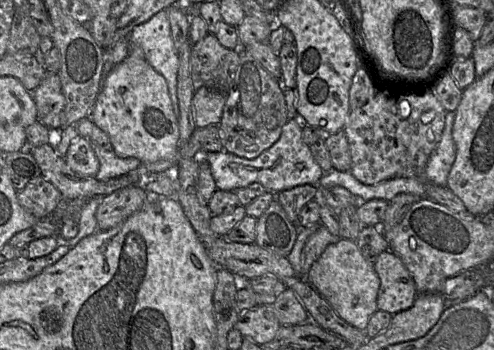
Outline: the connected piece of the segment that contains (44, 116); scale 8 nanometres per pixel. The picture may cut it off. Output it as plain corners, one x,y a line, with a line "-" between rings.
47,72
39,86
32,92
38,121
49,129
61,129
61,114
65,96
57,73

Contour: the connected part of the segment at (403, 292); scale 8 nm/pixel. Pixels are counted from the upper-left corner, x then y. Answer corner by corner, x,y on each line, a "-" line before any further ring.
389,249
382,252
373,265
381,282
377,310
394,315
411,308
419,293
400,257

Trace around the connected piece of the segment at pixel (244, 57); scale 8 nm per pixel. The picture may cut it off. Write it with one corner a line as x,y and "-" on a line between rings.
239,50
239,62
233,86
226,94
222,117
218,124
223,149
237,156
256,158
280,137
289,120
280,81
273,77
253,56

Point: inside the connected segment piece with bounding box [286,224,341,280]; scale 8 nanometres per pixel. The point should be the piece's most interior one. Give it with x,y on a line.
311,241

